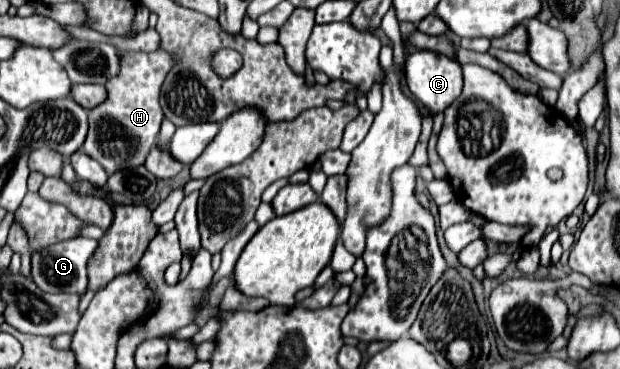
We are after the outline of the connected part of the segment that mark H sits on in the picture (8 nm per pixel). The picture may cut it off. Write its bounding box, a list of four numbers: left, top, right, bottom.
[82,51,174,175]

